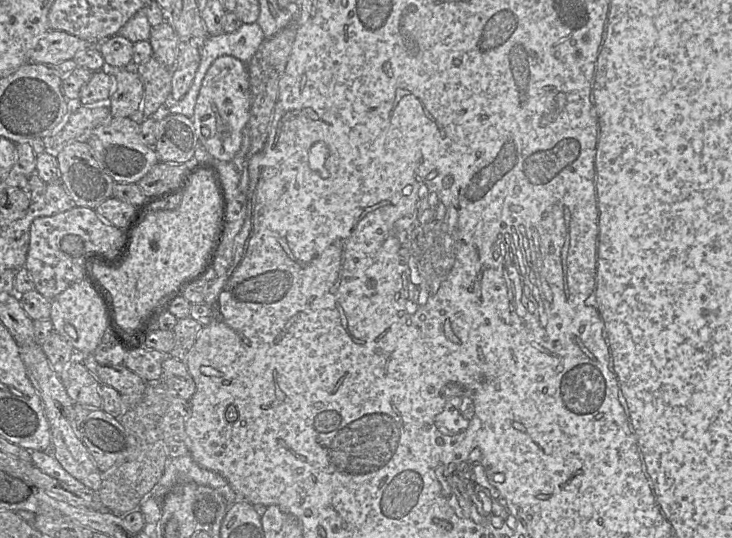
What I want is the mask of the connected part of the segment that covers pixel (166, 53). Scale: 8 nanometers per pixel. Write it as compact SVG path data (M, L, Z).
M165 20L161 24L152 27L148 40L152 47L152 56L162 66L173 71L180 40L170 22Z

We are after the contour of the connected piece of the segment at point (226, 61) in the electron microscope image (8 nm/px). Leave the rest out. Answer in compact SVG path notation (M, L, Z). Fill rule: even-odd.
M223 55L209 67L197 96L192 122L199 144L216 160L232 161L239 150L249 120L250 86L247 66L239 59Z

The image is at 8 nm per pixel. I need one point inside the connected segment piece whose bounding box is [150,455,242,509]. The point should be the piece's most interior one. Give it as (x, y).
(180, 470)

